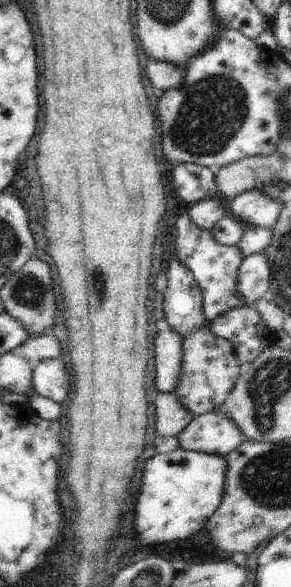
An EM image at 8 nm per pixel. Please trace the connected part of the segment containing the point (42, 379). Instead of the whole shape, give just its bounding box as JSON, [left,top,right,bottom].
[33,359,70,403]

